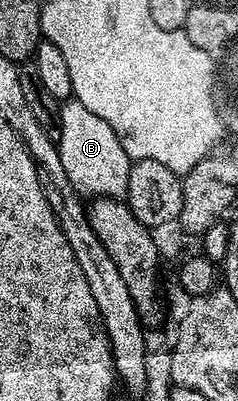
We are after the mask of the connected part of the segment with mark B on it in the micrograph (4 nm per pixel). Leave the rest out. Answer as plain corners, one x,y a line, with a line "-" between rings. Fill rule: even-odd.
74,98
66,99
60,105
58,116
61,124
61,134
57,136
58,150
69,181
96,197
124,197
129,191
133,160
123,148
121,138
114,129
101,116

